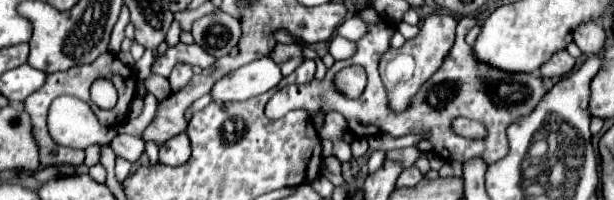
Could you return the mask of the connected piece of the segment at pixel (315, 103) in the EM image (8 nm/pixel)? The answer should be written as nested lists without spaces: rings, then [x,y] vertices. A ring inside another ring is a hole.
[[[381,18],[377,24],[367,24],[367,34],[357,40],[357,50],[347,60],[337,60],[325,74],[323,80],[311,80],[309,84],[293,84],[279,88],[271,100],[265,106],[265,114],[269,118],[281,118],[289,110],[305,108],[311,117],[322,112],[339,112],[347,118],[349,132],[355,138],[367,138],[381,134],[389,136],[403,136],[403,134],[427,134],[427,140],[435,144],[435,154],[443,158],[445,162],[457,160],[467,162],[471,158],[481,158],[485,164],[493,164],[507,156],[509,144],[507,144],[507,126],[517,120],[523,114],[531,114],[531,110],[537,106],[537,102],[543,98],[545,90],[541,86],[541,78],[535,78],[531,74],[505,74],[501,70],[493,70],[491,66],[483,66],[473,58],[471,46],[465,42],[465,34],[475,26],[475,18],[461,18],[457,26],[457,40],[453,48],[449,50],[447,58],[443,60],[441,68],[421,86],[419,94],[415,94],[415,102],[411,102],[411,110],[395,112],[389,108],[387,95],[379,74],[379,60],[389,50],[391,36],[395,34],[395,26]],[[349,64],[361,64],[367,75],[365,90],[357,100],[347,100],[341,94],[337,94],[333,86],[333,76]],[[455,116],[467,116],[471,120],[479,120],[487,126],[489,136],[485,140],[465,140],[457,134],[453,134],[451,120]]]

